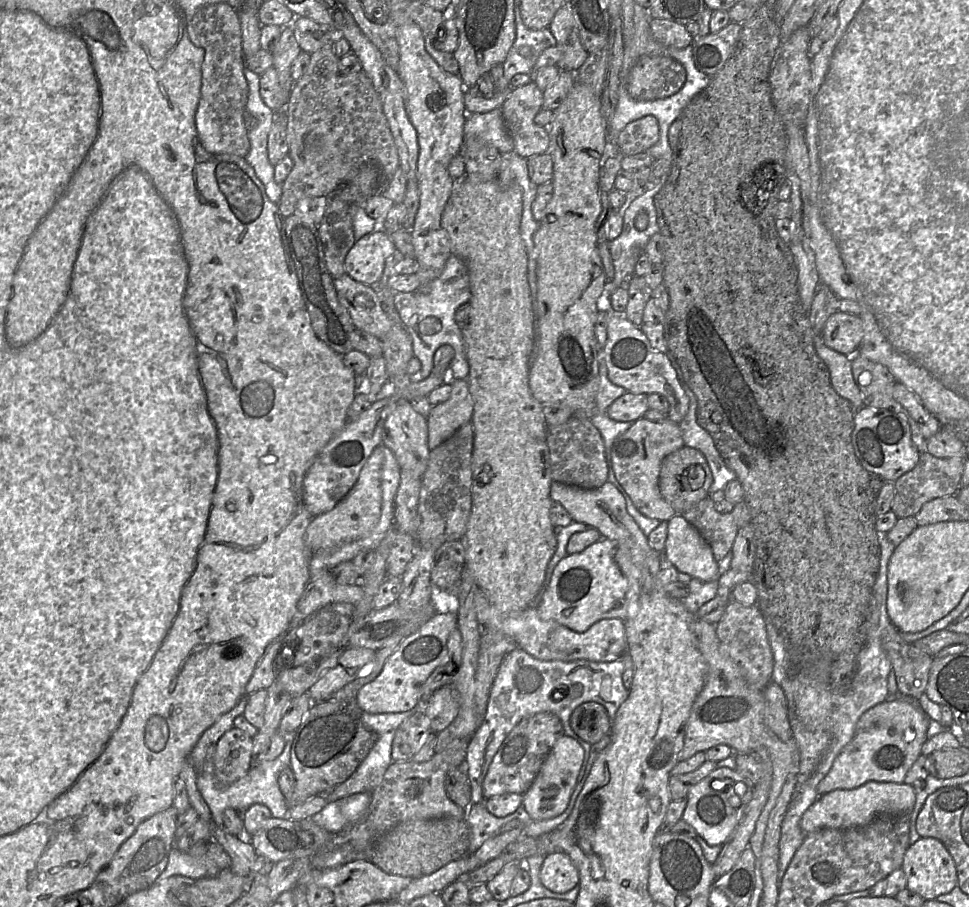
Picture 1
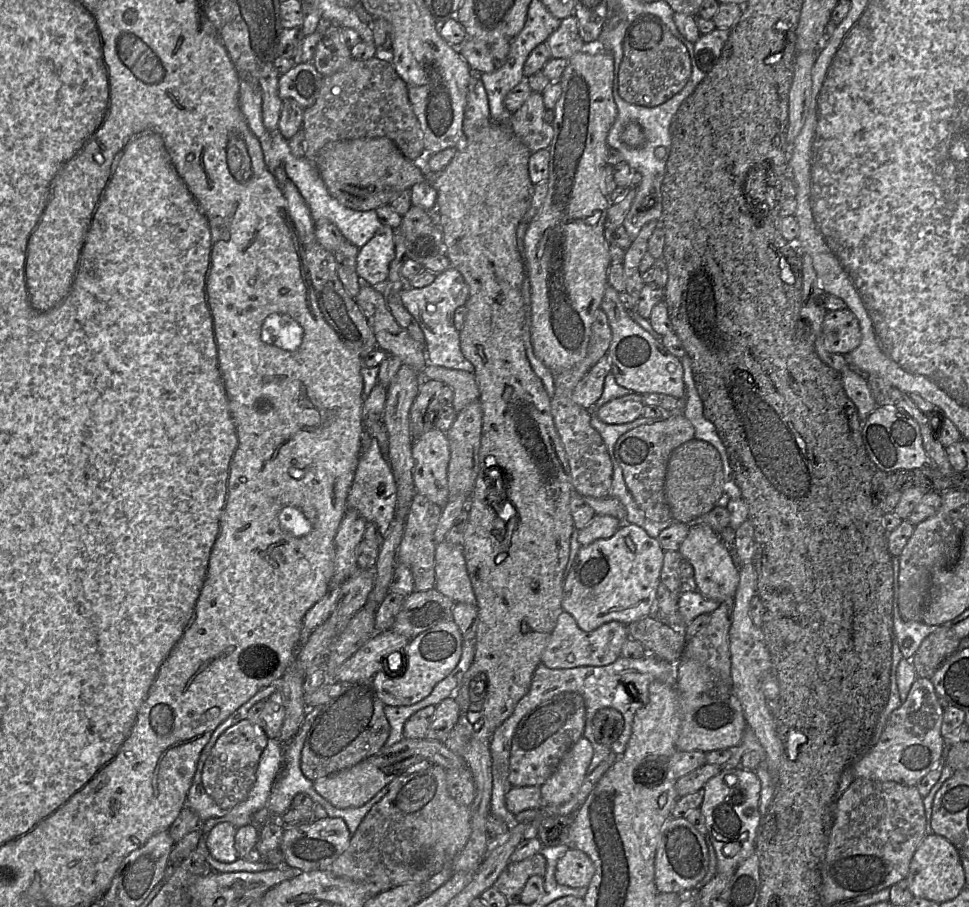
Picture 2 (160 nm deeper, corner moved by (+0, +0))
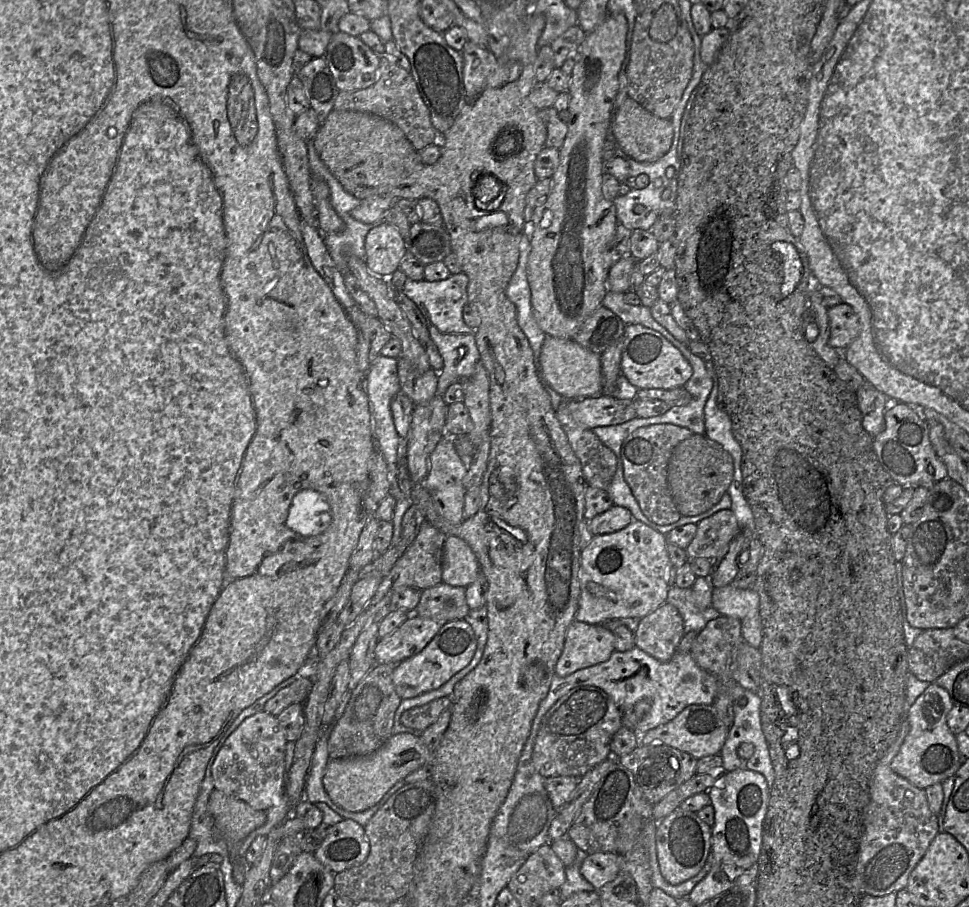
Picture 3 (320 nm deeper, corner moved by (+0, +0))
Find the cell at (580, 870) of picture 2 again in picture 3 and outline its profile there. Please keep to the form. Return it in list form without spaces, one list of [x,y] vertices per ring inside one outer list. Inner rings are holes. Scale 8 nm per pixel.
[[[607,852],[593,853],[587,855],[581,863],[580,873],[598,890],[617,877],[622,864],[622,855]]]

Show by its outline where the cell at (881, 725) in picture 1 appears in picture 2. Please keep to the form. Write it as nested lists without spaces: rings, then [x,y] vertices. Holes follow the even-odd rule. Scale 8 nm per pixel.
[[[918,677],[907,698],[889,715],[878,741],[850,766],[854,779],[892,781],[915,786],[942,761],[944,740],[940,728],[943,712],[944,708],[930,678]]]

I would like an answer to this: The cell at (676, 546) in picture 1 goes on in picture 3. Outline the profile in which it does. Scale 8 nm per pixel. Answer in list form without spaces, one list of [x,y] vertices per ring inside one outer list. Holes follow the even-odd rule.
[[[730,584],[713,588],[712,606],[721,616],[731,616],[742,621],[749,614],[759,612],[760,599],[753,588],[740,589]]]

